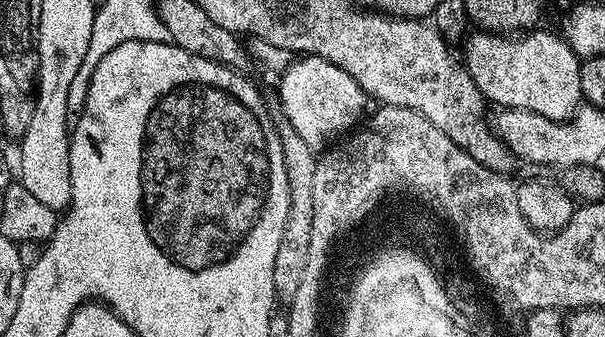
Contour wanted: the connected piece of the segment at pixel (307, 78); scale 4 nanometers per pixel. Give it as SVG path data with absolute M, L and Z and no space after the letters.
M302 56L295 59L281 73L280 80L282 85L278 88L278 96L282 99L281 115L292 126L292 130L296 130L296 134L300 134L300 138L304 138L304 142L308 142L308 146L315 150L325 149L333 136L341 137L349 133L367 111L366 91L355 80L348 78L340 66L324 62L324 58Z

